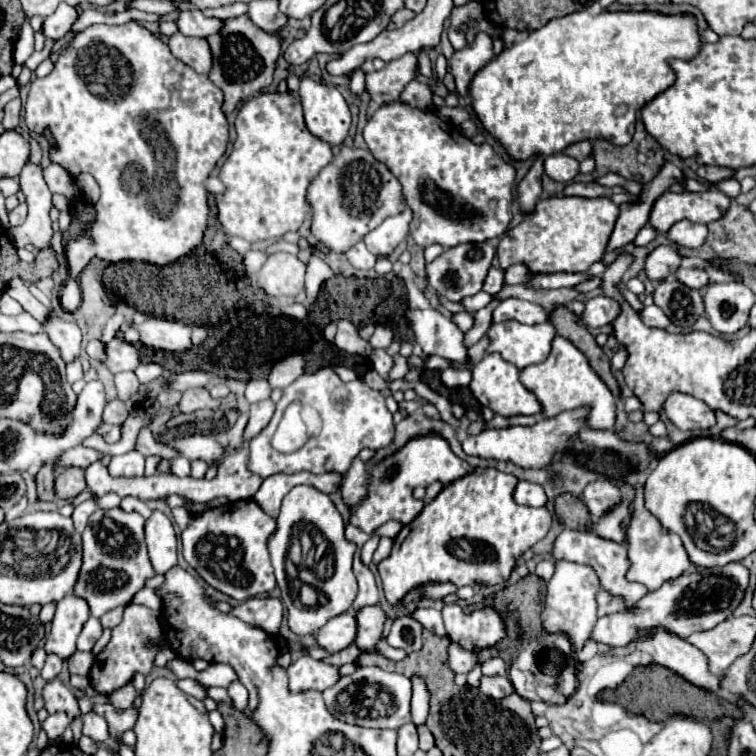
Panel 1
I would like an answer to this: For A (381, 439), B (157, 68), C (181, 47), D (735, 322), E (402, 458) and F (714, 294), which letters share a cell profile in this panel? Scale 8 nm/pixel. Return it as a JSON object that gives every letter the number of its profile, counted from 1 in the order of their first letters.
{"A":1,"B":2,"C":3,"D":4,"E":5,"F":4}

